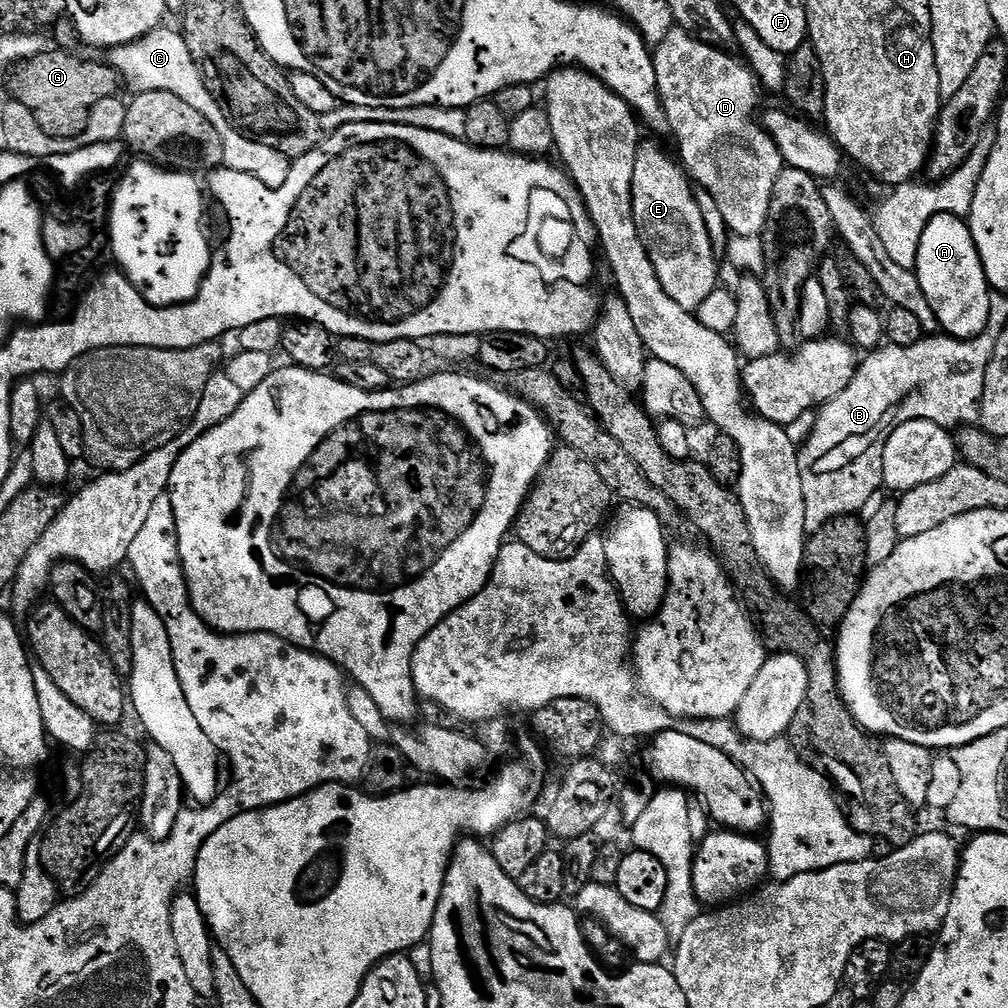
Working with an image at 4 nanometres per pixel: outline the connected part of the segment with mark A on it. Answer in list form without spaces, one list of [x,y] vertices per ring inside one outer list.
[[[938,214],[930,218],[918,246],[914,271],[922,286],[922,294],[926,294],[947,335],[958,340],[973,340],[984,332],[988,327],[992,297],[972,232],[961,217]]]

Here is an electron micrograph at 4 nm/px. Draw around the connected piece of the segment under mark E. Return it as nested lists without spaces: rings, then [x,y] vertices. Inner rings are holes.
[[[641,143],[632,179],[634,226],[638,226],[638,234],[646,246],[646,254],[650,254],[650,262],[654,262],[654,270],[658,270],[662,290],[666,290],[682,310],[695,313],[718,288],[718,255],[712,249],[710,234],[694,195],[693,181],[673,157],[672,160],[658,145]]]

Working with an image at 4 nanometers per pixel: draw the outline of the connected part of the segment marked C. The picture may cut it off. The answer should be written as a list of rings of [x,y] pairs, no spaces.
[[[161,26],[146,34],[132,44],[124,44],[107,53],[106,63],[118,70],[121,81],[132,83],[131,91],[137,92],[169,92],[178,94],[182,102],[194,106],[202,118],[206,118],[218,130],[224,143],[224,164],[229,168],[250,174],[258,178],[268,188],[280,188],[292,169],[292,160],[283,156],[278,150],[270,150],[270,146],[262,146],[257,140],[244,135],[222,110],[222,106],[210,94],[204,81],[200,67],[190,54],[190,46],[186,46],[183,35],[169,26]]]

